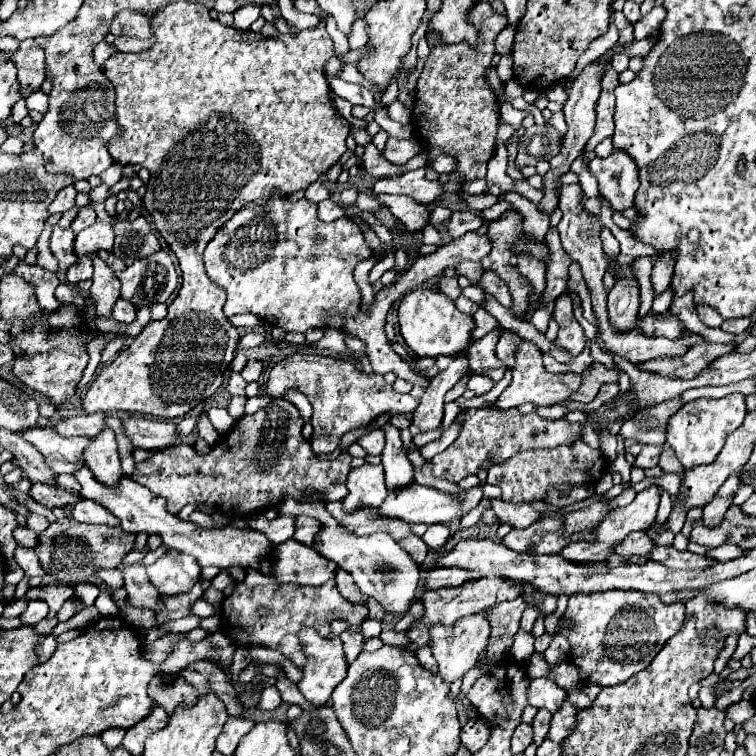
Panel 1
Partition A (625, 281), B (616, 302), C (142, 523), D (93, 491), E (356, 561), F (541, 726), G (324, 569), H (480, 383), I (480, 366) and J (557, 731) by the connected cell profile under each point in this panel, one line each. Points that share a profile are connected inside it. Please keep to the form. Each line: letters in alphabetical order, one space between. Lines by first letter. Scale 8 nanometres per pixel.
A B
C D
E
F
G
H
I
J

